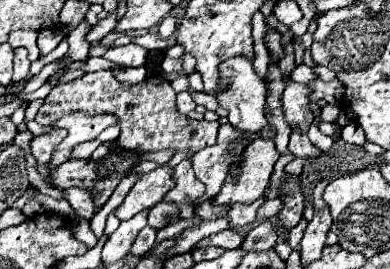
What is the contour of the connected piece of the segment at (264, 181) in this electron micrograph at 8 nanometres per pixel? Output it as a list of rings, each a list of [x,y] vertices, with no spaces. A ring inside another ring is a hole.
[[[260,137],[252,141],[248,145],[248,151],[244,151],[244,167],[240,167],[240,179],[236,183],[232,183],[232,179],[226,179],[224,187],[214,197],[214,203],[254,203],[270,185],[270,175],[278,157],[280,153],[272,139]]]

